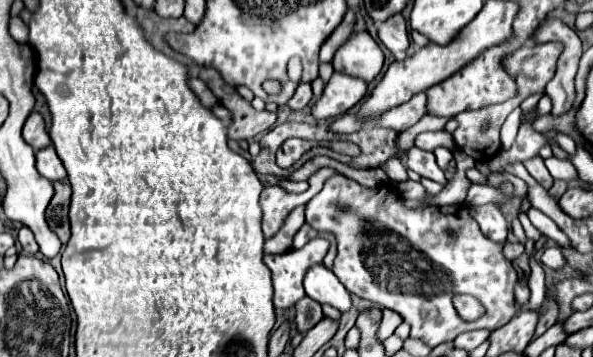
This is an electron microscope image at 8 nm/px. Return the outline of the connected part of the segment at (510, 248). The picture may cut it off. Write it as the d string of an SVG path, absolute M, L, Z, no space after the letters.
M506 241L503 245L503 255L510 261L515 260L525 252L525 246L520 243Z

